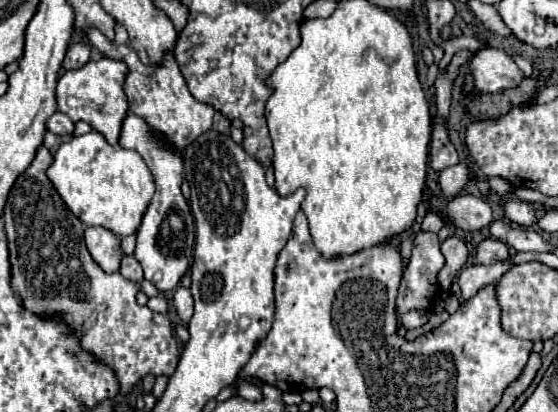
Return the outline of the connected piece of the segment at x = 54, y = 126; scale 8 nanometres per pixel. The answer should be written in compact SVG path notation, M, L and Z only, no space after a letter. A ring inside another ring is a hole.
M56 111L56 113L46 121L46 129L52 131L52 133L58 133L58 135L64 135L64 133L72 133L72 131L74 131L74 123L70 121L68 115Z

